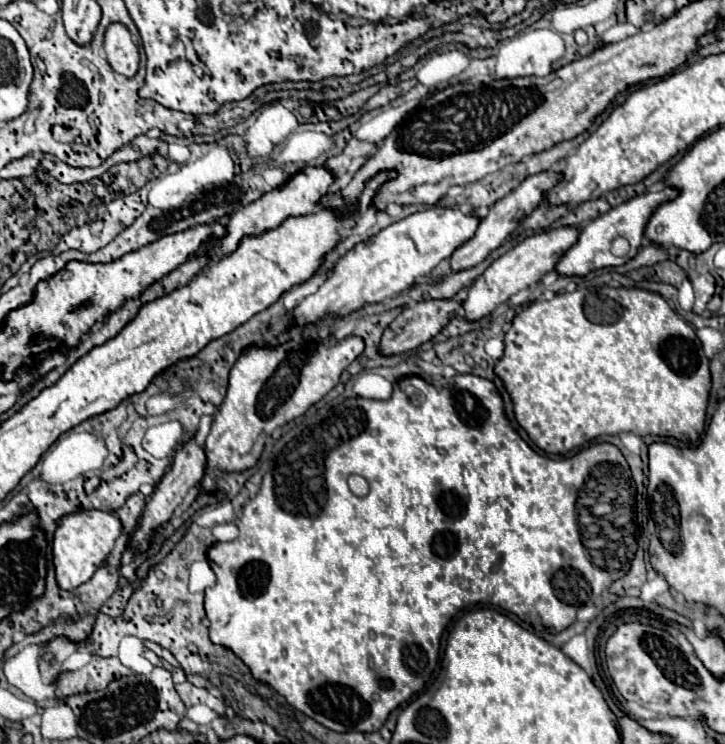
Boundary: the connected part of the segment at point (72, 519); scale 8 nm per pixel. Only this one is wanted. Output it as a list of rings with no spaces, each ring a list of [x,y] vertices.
[[[91,509],[91,511],[81,511],[81,513],[63,517],[59,521],[59,527],[53,539],[53,563],[55,563],[55,575],[57,575],[59,587],[65,591],[71,591],[87,583],[93,577],[93,573],[105,563],[121,533],[123,533],[123,525],[119,517],[113,513]]]

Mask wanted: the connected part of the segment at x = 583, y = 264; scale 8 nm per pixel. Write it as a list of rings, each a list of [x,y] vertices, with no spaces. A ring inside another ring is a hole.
[[[667,187],[667,189],[659,191],[659,193],[647,193],[647,195],[633,197],[633,199],[629,199],[629,201],[625,201],[625,203],[621,203],[621,205],[609,209],[607,213],[599,215],[599,217],[593,219],[587,227],[581,229],[577,243],[557,261],[555,271],[557,271],[559,275],[563,275],[563,277],[573,277],[573,275],[585,277],[585,275],[587,275],[589,271],[593,271],[593,269],[623,265],[625,261],[629,261],[631,257],[635,257],[635,253],[639,251],[641,241],[643,241],[643,231],[645,231],[645,225],[647,225],[651,213],[653,213],[663,201],[669,201],[669,199],[673,199],[675,195],[677,195],[677,191],[671,189],[671,187]],[[615,237],[625,237],[625,239],[629,241],[631,249],[629,249],[629,253],[627,253],[625,257],[615,257],[615,255],[611,253],[611,241],[613,241]]]

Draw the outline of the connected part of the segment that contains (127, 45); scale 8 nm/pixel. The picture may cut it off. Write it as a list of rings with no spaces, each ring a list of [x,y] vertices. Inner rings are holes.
[[[111,23],[105,33],[105,53],[111,69],[119,75],[133,77],[139,69],[139,49],[131,41],[125,25]]]

